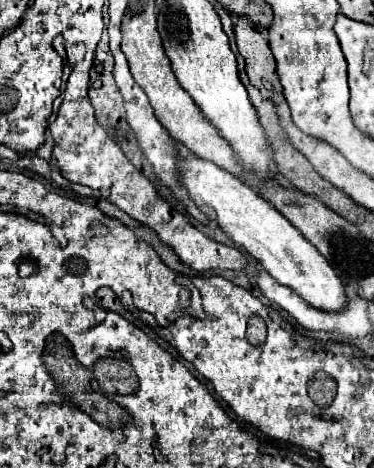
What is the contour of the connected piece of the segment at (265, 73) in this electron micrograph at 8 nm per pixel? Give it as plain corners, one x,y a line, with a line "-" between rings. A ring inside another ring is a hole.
241,16
235,24
235,38
239,54
245,58
245,70
251,84
261,92
261,96
273,100
277,94
281,94
281,86
265,36
259,34
255,26

